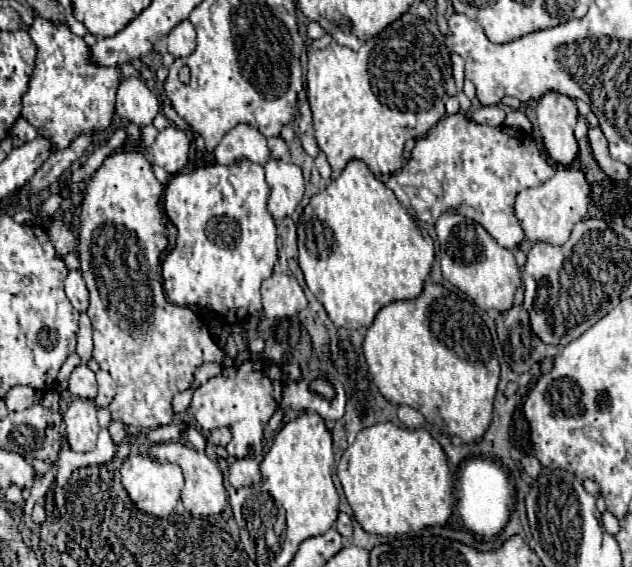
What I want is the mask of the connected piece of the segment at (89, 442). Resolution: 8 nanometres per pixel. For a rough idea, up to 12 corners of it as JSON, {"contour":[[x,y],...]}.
{"contour":[[76,399],[64,413],[72,451],[96,445],[98,405]]}

